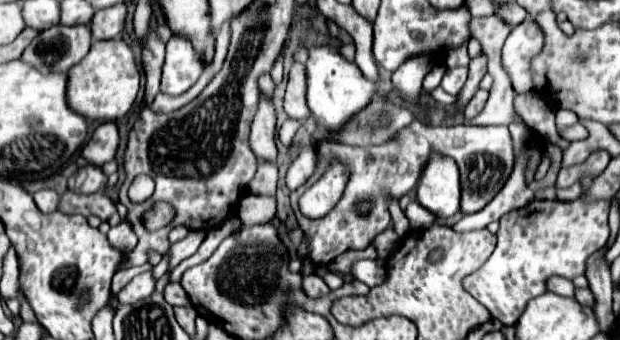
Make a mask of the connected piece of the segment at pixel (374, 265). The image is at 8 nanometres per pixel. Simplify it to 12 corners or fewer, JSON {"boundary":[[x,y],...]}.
{"boundary":[[357,260],[351,274],[371,288],[385,280],[381,260]]}

